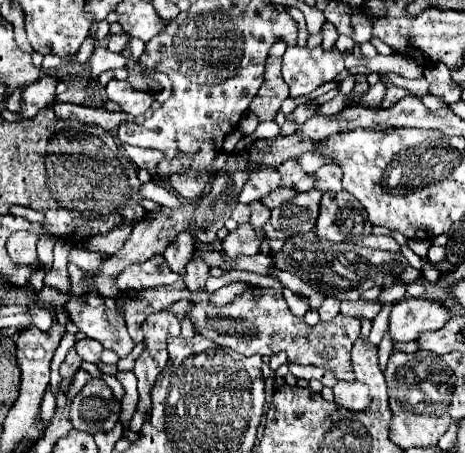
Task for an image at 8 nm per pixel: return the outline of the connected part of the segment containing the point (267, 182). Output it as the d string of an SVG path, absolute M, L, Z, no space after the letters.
M263 167L259 171L253 171L253 175L243 185L237 201L245 203L245 205L249 205L253 201L261 201L267 193L271 193L279 187L279 181L281 181L281 175L277 175L275 169Z

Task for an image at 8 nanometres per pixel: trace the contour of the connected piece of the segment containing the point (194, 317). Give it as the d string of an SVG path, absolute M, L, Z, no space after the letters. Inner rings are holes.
M201 261L187 263L183 281L191 293L189 301L193 307L187 317L191 319L195 333L247 357L271 357L279 351L285 351L291 363L323 367L331 371L339 381L355 381L351 369L351 347L359 339L361 317L349 317L339 313L333 321L319 321L315 327L311 327L303 321L303 317L295 317L289 311L281 293L277 293L275 289L261 287L245 289L239 297L235 297L233 303L227 305L227 309L219 309L217 305L209 303L209 291L205 289L205 263Z

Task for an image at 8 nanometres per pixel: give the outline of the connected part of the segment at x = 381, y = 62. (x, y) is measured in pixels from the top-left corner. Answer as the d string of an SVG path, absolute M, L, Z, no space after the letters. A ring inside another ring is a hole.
M393 53L393 55L377 55L373 59L367 59L367 57L355 57L355 55L345 55L345 69L351 69L351 67L367 67L369 71L375 71L375 73L399 73L407 79L419 79L423 77L423 65L415 63L411 57L407 55L399 55L399 53Z

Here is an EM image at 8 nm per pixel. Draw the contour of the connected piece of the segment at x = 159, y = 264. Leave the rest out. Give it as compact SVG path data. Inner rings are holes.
M155 255L153 259L147 259L145 263L127 267L117 277L117 287L149 289L149 287L159 287L159 285L171 285L177 279L179 279L179 273L167 267L167 261L163 259L163 255Z

